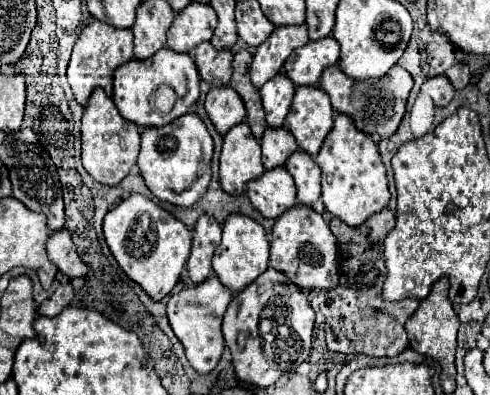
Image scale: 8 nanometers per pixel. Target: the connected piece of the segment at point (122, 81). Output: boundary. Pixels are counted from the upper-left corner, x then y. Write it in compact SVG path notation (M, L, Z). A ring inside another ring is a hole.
M161 48L157 54L153 54L147 60L133 58L115 70L113 102L119 110L119 114L125 116L129 122L133 122L137 126L147 126L147 128L159 128L189 112L189 106L193 106L199 98L199 82L201 82L199 72L197 72L197 66L195 66L195 60L191 54L179 54L169 48ZM163 84L171 86L177 94L175 106L171 108L169 114L161 114L153 104L153 92Z

